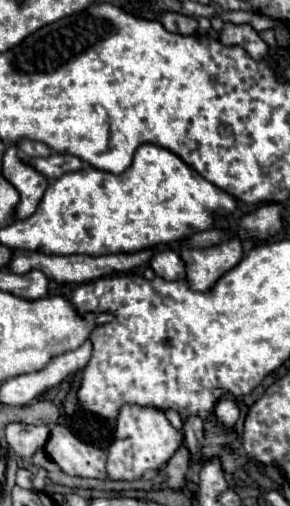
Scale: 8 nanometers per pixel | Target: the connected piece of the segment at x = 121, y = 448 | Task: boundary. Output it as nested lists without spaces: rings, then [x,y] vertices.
[[[123,404],[117,416],[115,442],[109,448],[107,474],[111,480],[143,478],[143,472],[159,470],[183,442],[185,442],[185,432],[181,428],[173,428],[161,410],[137,404]]]

